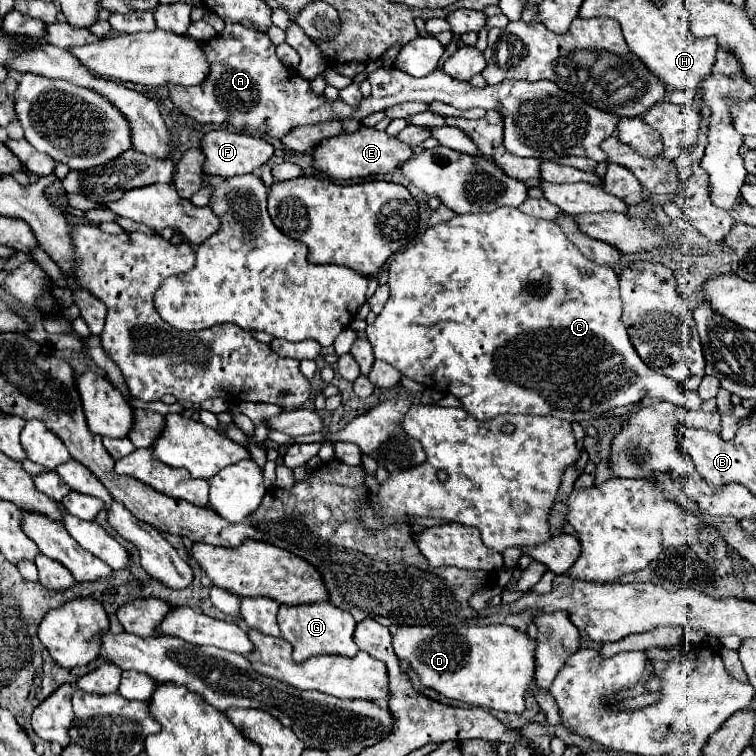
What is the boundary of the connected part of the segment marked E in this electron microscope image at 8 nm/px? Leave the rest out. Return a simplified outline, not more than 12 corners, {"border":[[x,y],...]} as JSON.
{"border":[[359,128],[321,142],[313,166],[335,180],[385,176],[413,150]]}

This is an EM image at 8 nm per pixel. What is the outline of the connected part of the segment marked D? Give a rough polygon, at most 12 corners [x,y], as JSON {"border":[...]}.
{"border":[[399,626],[425,688],[523,712],[535,640],[511,626]]}

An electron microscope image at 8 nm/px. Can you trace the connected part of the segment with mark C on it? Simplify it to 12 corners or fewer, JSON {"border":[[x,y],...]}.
{"border":[[519,208],[389,264],[377,360],[479,420],[701,410]]}

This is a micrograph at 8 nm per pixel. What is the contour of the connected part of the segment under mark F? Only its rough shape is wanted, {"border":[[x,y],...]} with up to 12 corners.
{"border":[[211,130],[203,172],[251,174],[275,152],[263,138]]}

